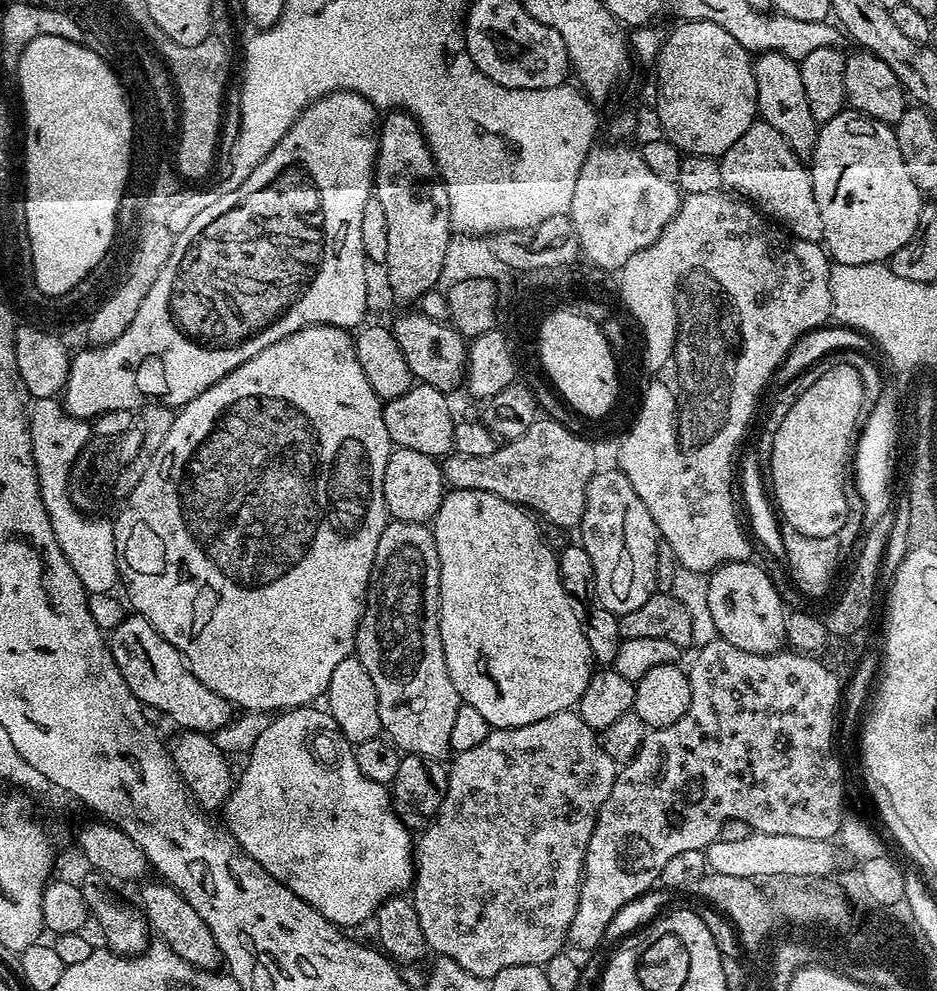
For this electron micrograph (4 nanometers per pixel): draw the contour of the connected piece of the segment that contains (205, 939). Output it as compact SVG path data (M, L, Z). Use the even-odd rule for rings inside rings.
M161 880L147 881L141 885L141 911L151 931L170 946L174 954L199 971L217 971L223 963L223 956L214 942L210 928L195 913L194 908L177 891ZM150 882L150 883L149 883Z

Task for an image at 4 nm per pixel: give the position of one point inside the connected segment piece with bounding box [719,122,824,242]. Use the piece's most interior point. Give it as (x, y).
(761, 167)

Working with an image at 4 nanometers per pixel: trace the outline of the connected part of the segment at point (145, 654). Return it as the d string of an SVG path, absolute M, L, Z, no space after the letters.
M125 615L124 621L111 629L107 641L108 649L112 651L112 661L118 666L122 678L126 678L126 686L130 686L141 704L151 711L153 708L169 716L177 724L177 729L215 734L233 719L233 705L226 698L214 694L210 686L202 686L202 682L194 678L184 655L170 646L170 642L166 642L158 630L154 630L145 616Z

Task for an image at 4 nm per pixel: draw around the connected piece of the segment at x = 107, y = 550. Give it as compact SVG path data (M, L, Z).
M51 396L31 401L28 429L32 457L38 474L40 497L46 506L46 514L54 530L54 538L58 538L58 546L66 562L74 566L74 574L78 574L82 586L90 594L112 592L120 578L118 554L112 529L113 521L111 519L96 520L100 518L80 512L71 498L72 467L94 436L89 421L71 416L64 409L63 403L57 397Z

